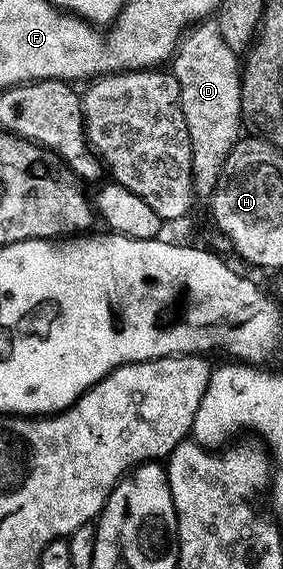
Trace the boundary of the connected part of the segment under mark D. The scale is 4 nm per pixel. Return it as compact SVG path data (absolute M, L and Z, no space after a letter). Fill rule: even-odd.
M205 19L189 28L180 38L170 61L170 72L180 84L182 115L190 135L190 159L196 196L211 198L216 190L222 167L237 141L241 140L240 75L242 61L237 50L222 39L222 31L215 20Z

